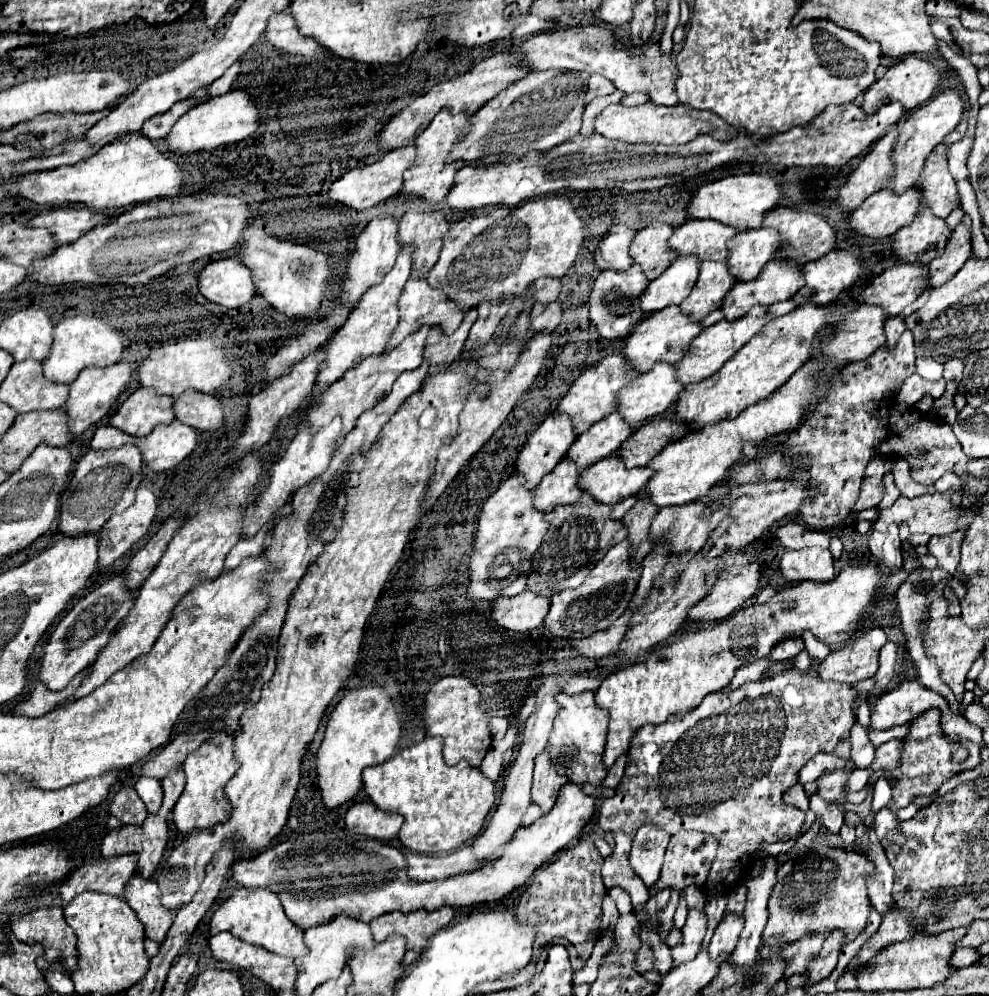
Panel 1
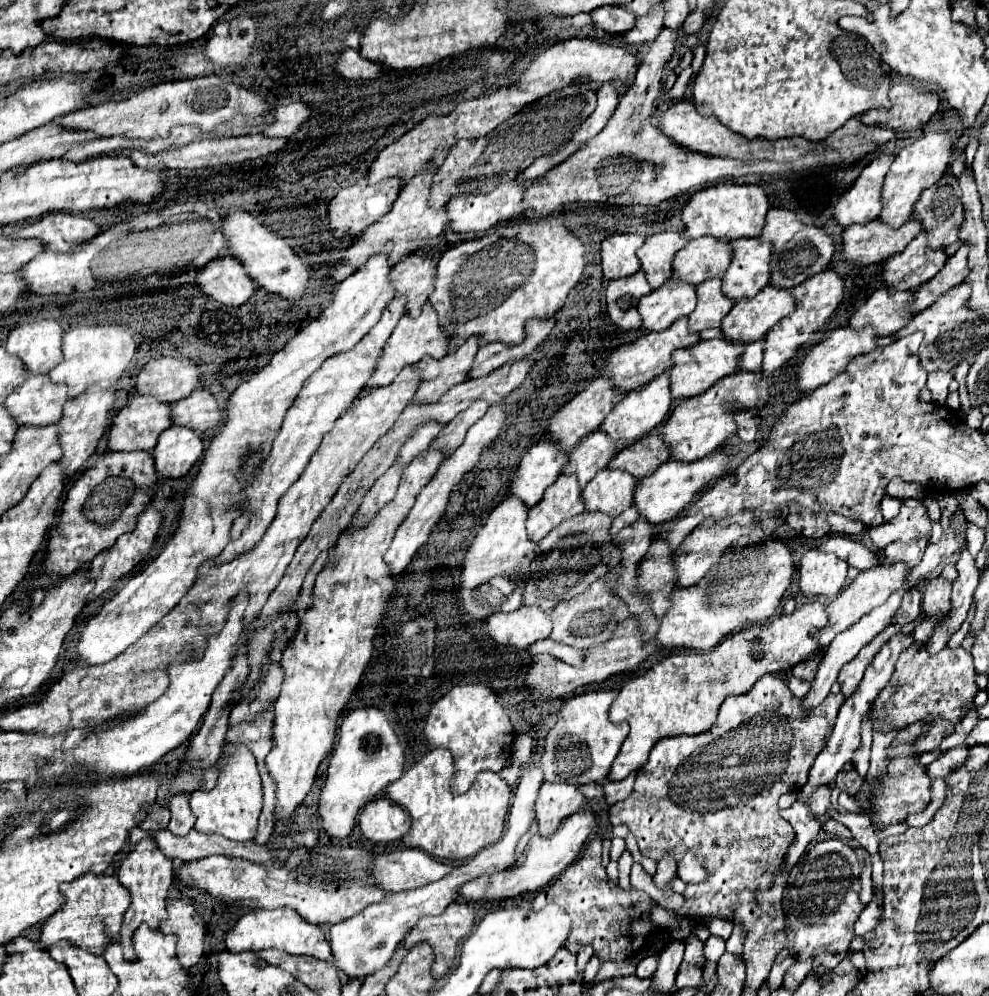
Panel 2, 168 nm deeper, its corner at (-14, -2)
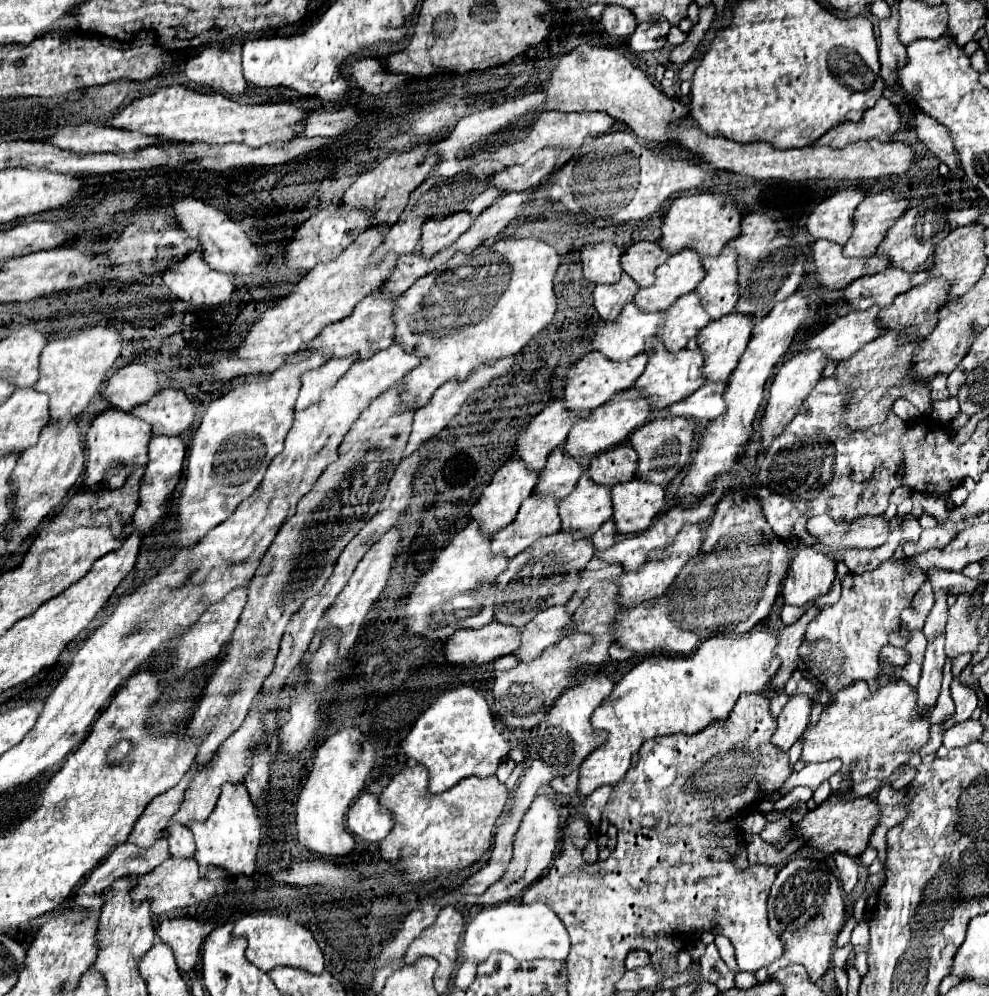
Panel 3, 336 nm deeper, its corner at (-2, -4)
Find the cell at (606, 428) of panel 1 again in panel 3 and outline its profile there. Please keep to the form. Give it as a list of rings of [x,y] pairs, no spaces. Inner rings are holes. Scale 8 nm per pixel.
[[[556,448],[554,452],[550,452],[548,462],[546,462],[544,470],[540,472],[534,492],[552,494],[558,500],[562,500],[576,488],[580,474],[582,474],[582,466],[580,466],[578,458],[566,456],[560,448]]]

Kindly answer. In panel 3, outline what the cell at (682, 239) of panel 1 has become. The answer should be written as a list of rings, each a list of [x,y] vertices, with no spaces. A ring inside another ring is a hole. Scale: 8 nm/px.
[[[682,250],[670,256],[658,270],[656,282],[648,288],[640,288],[634,296],[634,304],[642,312],[664,312],[680,296],[692,292],[704,276],[700,256],[694,250]]]

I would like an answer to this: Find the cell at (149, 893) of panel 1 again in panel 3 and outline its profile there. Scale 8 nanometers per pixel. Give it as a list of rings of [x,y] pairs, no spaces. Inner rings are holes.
[[[172,918],[158,926],[158,936],[174,952],[178,968],[190,972],[200,962],[200,946],[212,930],[214,922],[206,924],[194,918]]]

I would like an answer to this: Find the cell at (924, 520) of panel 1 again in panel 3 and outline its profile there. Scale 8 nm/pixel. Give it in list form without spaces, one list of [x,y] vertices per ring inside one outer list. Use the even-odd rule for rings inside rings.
[[[814,516],[806,522],[806,532],[836,550],[876,548],[886,542],[888,526],[882,516],[864,516],[852,524],[836,524],[828,516]]]

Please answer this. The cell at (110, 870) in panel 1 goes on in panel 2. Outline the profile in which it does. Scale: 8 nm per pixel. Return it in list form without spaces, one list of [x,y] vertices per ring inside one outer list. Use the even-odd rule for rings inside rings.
[[[84,874],[70,884],[62,884],[62,892],[66,898],[64,906],[56,914],[52,914],[42,926],[42,936],[40,936],[42,948],[48,948],[60,940],[70,940],[80,948],[100,954],[102,946],[106,946],[106,934],[120,932],[122,916],[130,906],[128,888],[124,888],[114,876]]]

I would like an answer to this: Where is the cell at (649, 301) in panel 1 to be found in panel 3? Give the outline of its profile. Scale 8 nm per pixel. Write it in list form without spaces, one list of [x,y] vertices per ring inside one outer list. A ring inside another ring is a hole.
[[[634,302],[622,308],[618,320],[600,326],[592,336],[592,350],[608,360],[628,360],[644,350],[644,342],[656,336],[662,314],[644,314]]]

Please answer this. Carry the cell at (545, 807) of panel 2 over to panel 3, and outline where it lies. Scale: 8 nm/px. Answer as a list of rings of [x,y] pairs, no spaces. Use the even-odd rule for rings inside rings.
[[[538,796],[532,802],[530,810],[526,812],[526,816],[520,822],[520,828],[514,834],[514,856],[512,856],[506,872],[494,886],[488,888],[488,904],[508,902],[522,888],[530,886],[530,882],[538,880],[548,870],[548,866],[552,864],[552,858],[554,858],[554,850],[560,840],[558,834],[560,834],[560,818],[558,818],[558,810],[556,810],[554,802],[546,796]]]

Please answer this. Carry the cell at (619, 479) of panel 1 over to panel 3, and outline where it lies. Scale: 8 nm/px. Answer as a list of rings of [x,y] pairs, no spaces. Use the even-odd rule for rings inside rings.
[[[586,472],[580,476],[574,492],[558,502],[558,514],[562,520],[562,532],[574,532],[574,538],[584,538],[594,534],[606,520],[612,518],[612,500],[610,500],[610,488],[598,486],[594,480],[586,478]]]

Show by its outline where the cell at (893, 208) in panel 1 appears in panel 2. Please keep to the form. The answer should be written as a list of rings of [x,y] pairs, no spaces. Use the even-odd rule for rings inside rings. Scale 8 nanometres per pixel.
[[[880,218],[866,224],[852,224],[842,234],[844,256],[858,266],[886,260],[902,252],[920,230],[922,224],[918,224],[918,220],[908,220],[900,228],[890,228]]]

